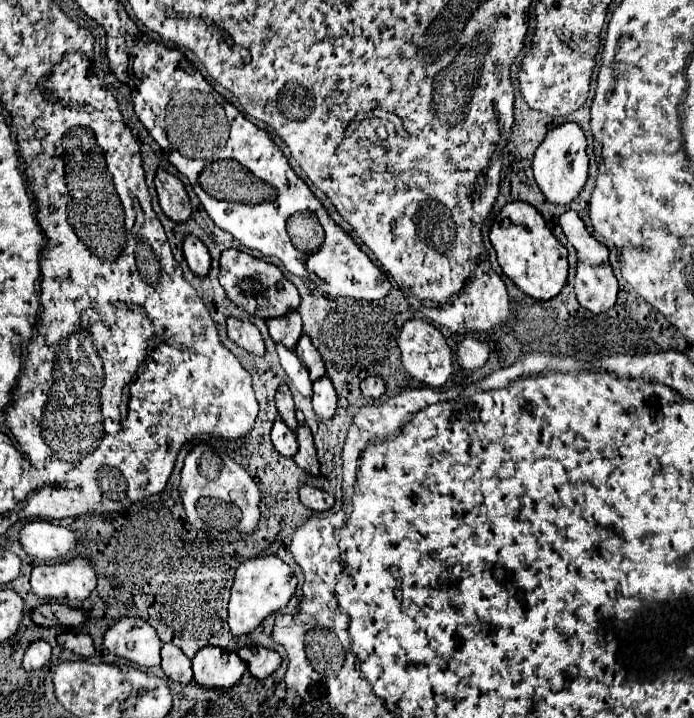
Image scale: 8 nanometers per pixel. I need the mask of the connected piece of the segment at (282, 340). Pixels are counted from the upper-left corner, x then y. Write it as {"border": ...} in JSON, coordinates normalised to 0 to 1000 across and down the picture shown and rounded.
{"border":[[[414,435],[405,443],[385,446],[385,457],[396,479],[408,479],[411,485],[425,487],[425,479],[434,468],[434,440],[428,435]]]}

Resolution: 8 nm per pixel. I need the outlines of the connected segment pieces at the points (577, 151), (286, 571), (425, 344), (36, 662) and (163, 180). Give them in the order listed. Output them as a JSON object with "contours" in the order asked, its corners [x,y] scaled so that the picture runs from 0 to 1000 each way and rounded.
{"contours":[[[[826,170],[797,178],[794,184],[788,184],[785,195],[777,201],[771,212],[771,223],[768,223],[768,245],[791,281],[817,287],[837,270],[846,253],[846,228],[849,228],[843,206],[846,206],[843,187],[834,178],[834,173],[826,173]]],[[[376,774],[353,780],[341,797],[339,811],[333,816],[333,836],[330,836],[330,875],[336,886],[353,886],[365,880],[388,855],[402,852],[414,844],[428,816],[428,805],[422,802],[422,794],[402,780],[399,774]]],[[[595,443],[595,446],[586,446],[581,454],[578,454],[578,465],[575,465],[575,487],[578,487],[578,504],[581,504],[581,513],[595,524],[601,526],[604,532],[621,538],[621,540],[635,540],[641,538],[650,524],[653,524],[653,490],[641,474],[641,468],[618,448],[610,448],[604,443]]],[[[53,891],[39,903],[39,908],[33,914],[33,930],[39,936],[56,933],[56,930],[68,928],[71,919],[73,919],[73,900],[65,891]]],[[[226,237],[223,262],[229,270],[229,284],[235,295],[255,312],[264,312],[275,304],[275,284],[267,267],[267,259],[258,248],[246,245],[238,237]]]]}

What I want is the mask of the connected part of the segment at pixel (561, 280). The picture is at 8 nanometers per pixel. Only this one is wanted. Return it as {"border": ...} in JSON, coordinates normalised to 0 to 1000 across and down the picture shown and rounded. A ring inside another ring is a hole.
{"border":[[[736,281],[713,304],[707,315],[707,340],[716,351],[716,362],[728,384],[759,412],[771,418],[800,415],[817,393],[817,345],[797,329],[780,298],[759,281]],[[731,306],[733,315],[725,318],[722,309]]]}

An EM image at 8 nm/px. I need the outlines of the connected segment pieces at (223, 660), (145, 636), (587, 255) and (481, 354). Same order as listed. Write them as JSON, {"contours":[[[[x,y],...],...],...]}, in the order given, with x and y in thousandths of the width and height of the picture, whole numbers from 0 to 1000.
{"contours":[[[[295,900],[278,916],[278,950],[304,961],[330,961],[356,933],[341,908]]],[[[174,861],[151,880],[151,903],[206,930],[232,925],[232,894],[226,880],[203,861]]],[[[826,292],[814,295],[805,304],[805,312],[811,318],[811,326],[823,337],[823,343],[831,348],[834,365],[831,365],[831,384],[829,384],[829,409],[831,409],[834,423],[852,435],[875,435],[889,421],[889,407],[892,407],[889,390],[886,390],[880,368],[878,368],[878,348],[849,326],[849,320],[843,318],[843,312],[831,295],[826,295]]],[[[670,471],[661,476],[661,485],[659,485],[659,504],[667,510],[667,513],[693,513],[699,507],[705,496],[705,485],[702,479],[690,476],[690,474],[682,474],[682,471]]]]}

